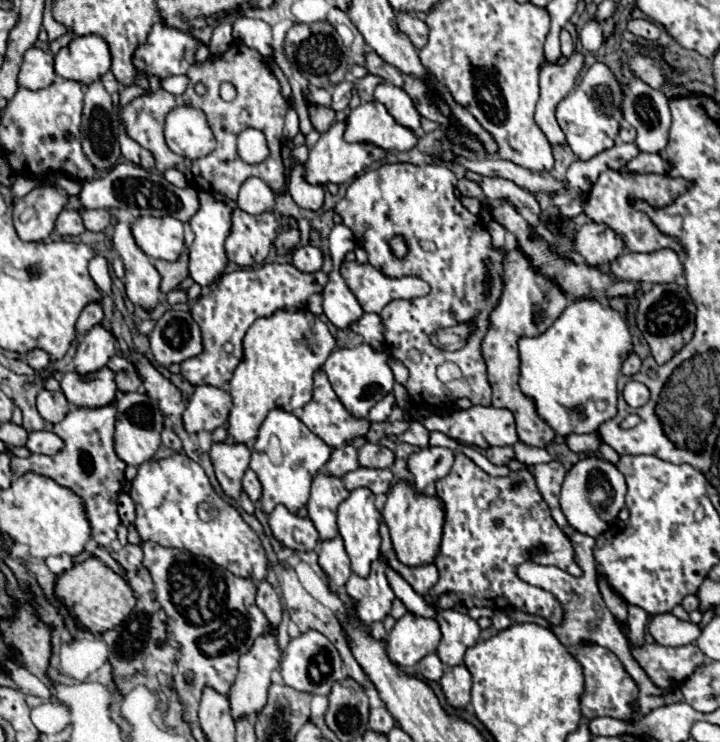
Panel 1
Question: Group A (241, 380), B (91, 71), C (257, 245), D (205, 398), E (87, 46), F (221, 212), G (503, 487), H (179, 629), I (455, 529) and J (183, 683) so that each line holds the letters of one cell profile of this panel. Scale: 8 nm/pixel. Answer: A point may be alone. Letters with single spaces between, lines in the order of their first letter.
A
B E
C
D
F
G I
H J

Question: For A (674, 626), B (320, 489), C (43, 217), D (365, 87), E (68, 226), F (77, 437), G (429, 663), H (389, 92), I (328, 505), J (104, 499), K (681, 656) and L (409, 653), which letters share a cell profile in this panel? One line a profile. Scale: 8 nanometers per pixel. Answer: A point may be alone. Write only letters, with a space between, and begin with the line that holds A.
A
B I
C
D
E
F J
G
H
K
L

